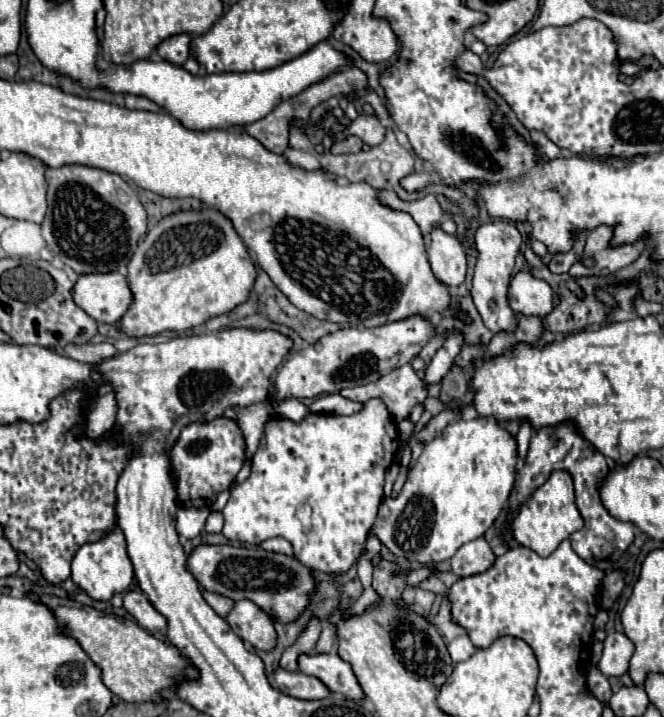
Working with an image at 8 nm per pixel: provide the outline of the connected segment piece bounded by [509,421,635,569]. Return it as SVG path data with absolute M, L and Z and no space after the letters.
M563 421L563 423L553 425L553 427L539 427L535 431L535 435L531 437L525 461L521 463L521 467L517 471L517 483L515 483L515 489L513 489L511 497L509 497L509 515L517 515L519 509L535 493L535 489L541 487L547 481L547 477L557 469L563 469L573 477L575 503L577 503L577 509L579 509L579 513L581 513L581 517L585 521L583 529L575 531L569 537L575 553L583 561L587 561L587 563L591 563L591 565L595 565L599 569L613 567L621 559L621 555L627 551L627 547L633 543L635 525L617 521L603 507L603 503L599 499L599 485L603 483L603 479L609 473L609 461L587 439L583 439L583 435L579 433L579 429L577 429L577 425L573 421Z

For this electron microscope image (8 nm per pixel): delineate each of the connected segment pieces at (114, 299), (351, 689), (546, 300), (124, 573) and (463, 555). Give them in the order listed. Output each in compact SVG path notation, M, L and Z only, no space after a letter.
M91 273L77 279L75 303L99 323L119 323L133 303L129 281L121 273Z
M333 653L303 655L299 657L299 669L305 675L317 677L331 693L341 693L343 697L353 701L365 699L365 693L357 683L357 677L353 675L351 665L343 661L339 655L333 655Z
M519 271L513 275L507 299L515 313L549 315L553 311L553 291L549 283L533 277L529 271Z
M113 527L103 539L95 543L85 543L71 563L71 579L79 589L97 601L109 601L113 595L125 591L133 581L133 563L127 555L125 537L119 527Z
M479 537L467 545L463 545L453 557L451 557L451 571L457 577L471 577L485 573L495 563L495 553L491 551L489 543Z

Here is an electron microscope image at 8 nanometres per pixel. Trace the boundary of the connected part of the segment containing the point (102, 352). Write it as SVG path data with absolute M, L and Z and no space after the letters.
M83 343L83 345L67 345L65 353L81 363L99 363L107 357L117 355L117 349L111 343Z

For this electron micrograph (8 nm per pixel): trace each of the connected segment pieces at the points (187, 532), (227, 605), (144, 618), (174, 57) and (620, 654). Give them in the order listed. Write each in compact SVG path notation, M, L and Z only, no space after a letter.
M203 507L203 509L178 509L175 522L179 536L187 539L196 538L203 531L205 519L209 513L211 511L207 507Z
M203 591L203 597L205 597L205 601L213 607L213 611L219 615L219 617L227 617L229 615L229 611L233 609L233 601L231 599L227 599L227 597L221 597L221 595L215 595L215 593L207 593L207 591Z
M127 591L123 597L123 607L137 619L137 623L147 631L165 631L167 619L151 605L145 593L141 591Z
M181 33L181 35L173 35L165 41L161 41L155 51L161 59L165 59L169 63L175 63L175 65L183 65L187 61L187 57L191 55L189 43L191 43L191 35Z
M607 633L603 641L603 657L599 661L599 671L605 677L621 677L629 669L629 659L633 655L633 643L625 633Z

